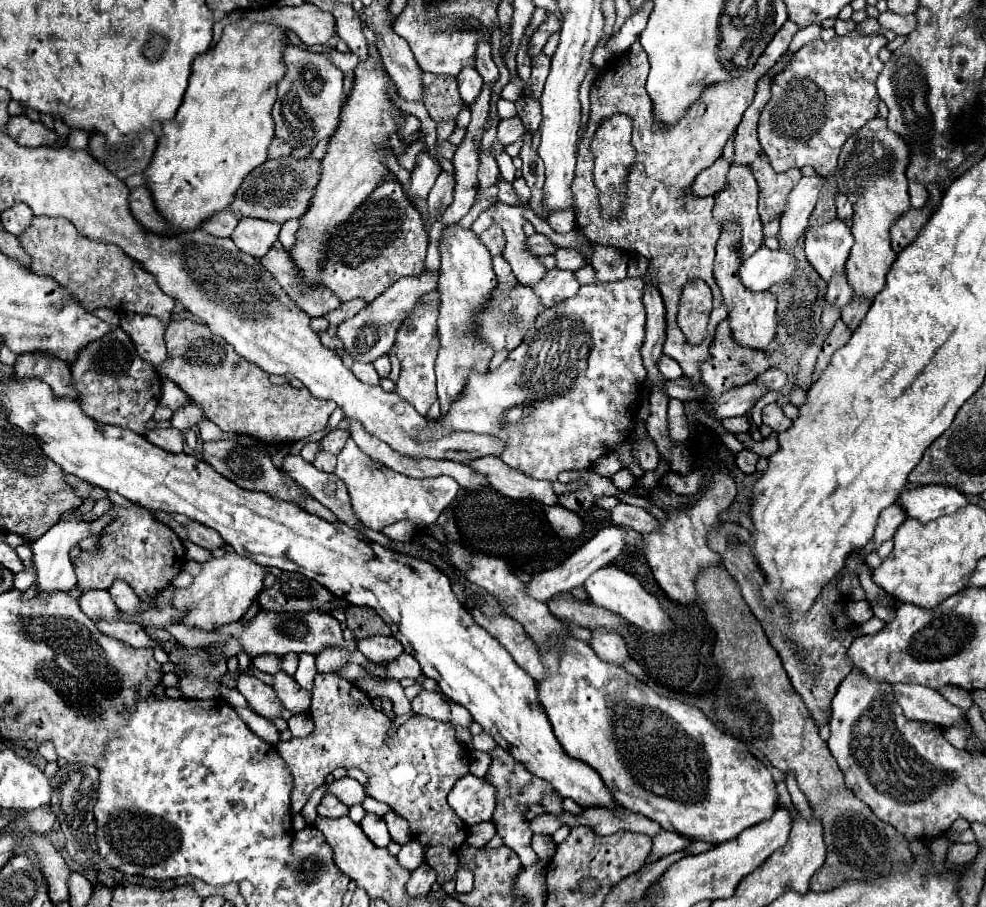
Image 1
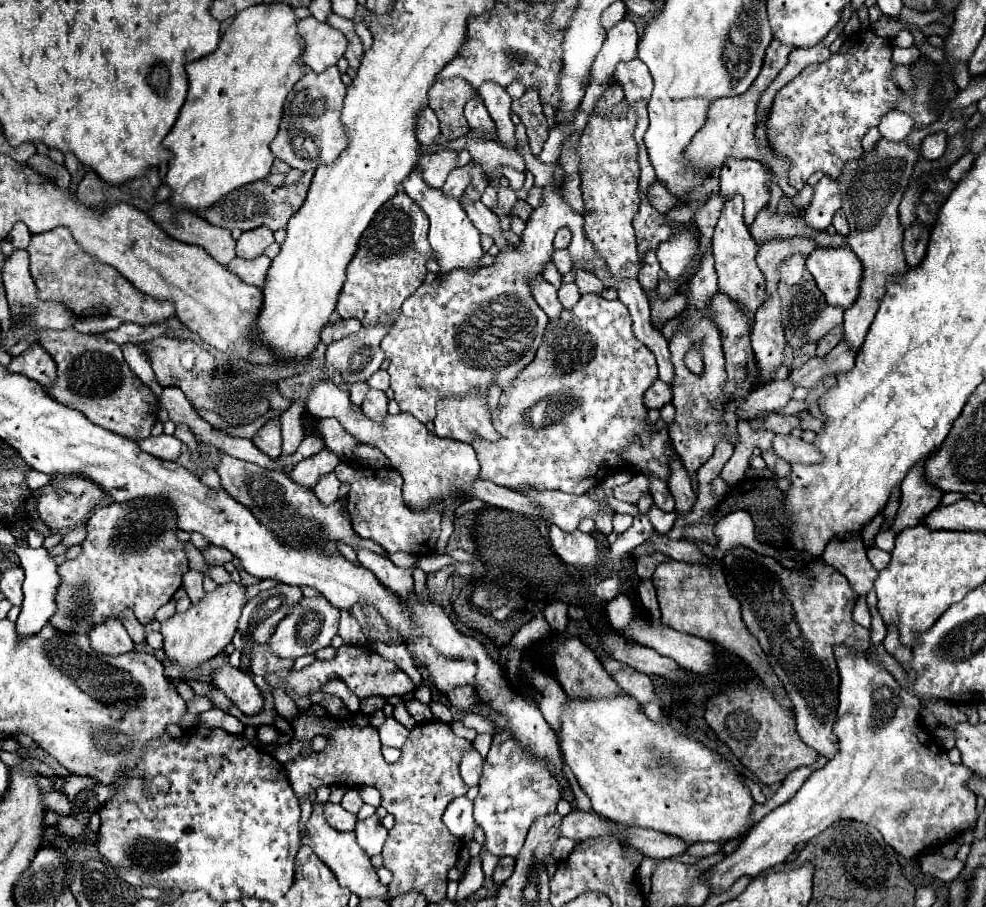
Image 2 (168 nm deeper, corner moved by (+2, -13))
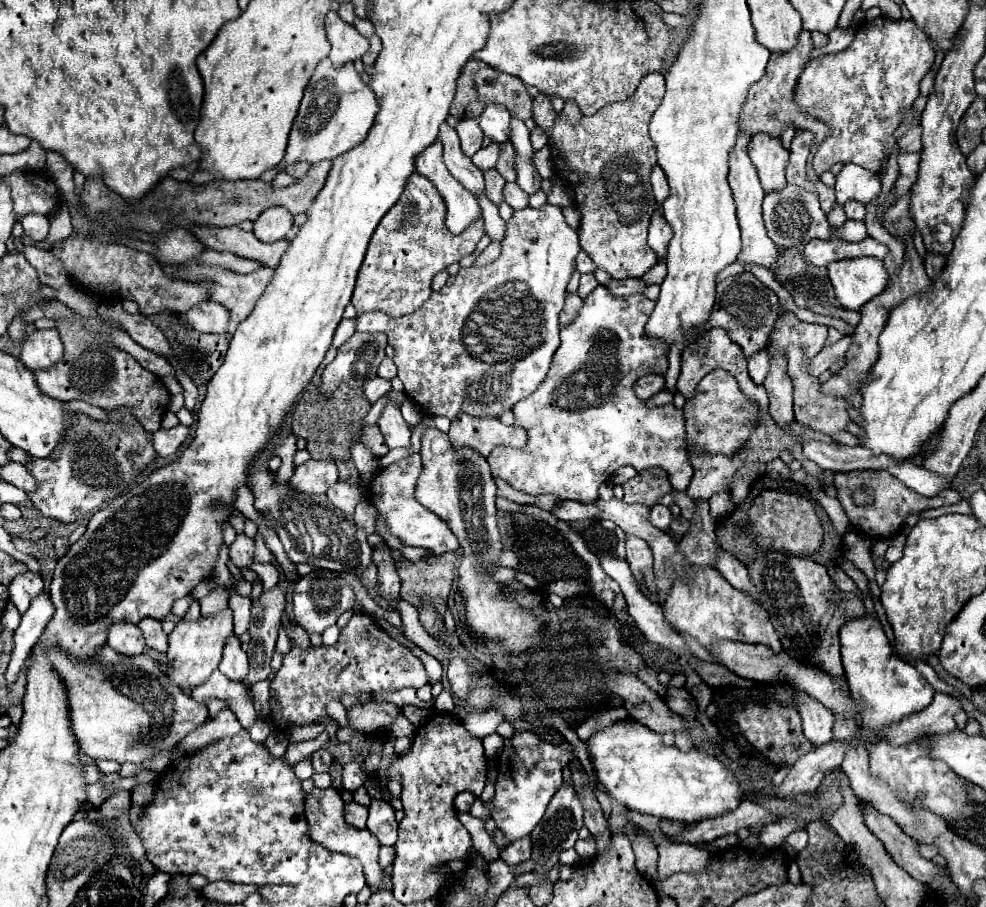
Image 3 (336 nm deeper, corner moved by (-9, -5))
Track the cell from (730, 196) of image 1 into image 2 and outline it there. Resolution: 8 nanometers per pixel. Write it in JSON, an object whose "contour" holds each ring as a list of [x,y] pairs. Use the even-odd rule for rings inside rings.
{"contour":[[[725,160],[721,168],[721,196],[731,200],[733,196],[743,196],[745,200],[745,224],[751,226],[757,212],[761,212],[769,202],[767,192],[767,172],[757,160]]]}

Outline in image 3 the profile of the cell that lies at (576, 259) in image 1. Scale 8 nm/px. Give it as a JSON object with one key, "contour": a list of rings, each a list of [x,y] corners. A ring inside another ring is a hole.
{"contour":[[[628,278],[628,280],[612,280],[608,284],[608,290],[614,296],[630,296],[630,294],[644,294],[646,284],[642,278]]]}

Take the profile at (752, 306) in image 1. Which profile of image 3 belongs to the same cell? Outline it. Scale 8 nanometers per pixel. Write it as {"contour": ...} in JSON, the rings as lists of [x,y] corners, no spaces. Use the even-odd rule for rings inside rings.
{"contour":[[[740,132],[738,140],[734,144],[734,148],[730,150],[730,174],[728,174],[728,182],[734,194],[734,202],[736,202],[736,216],[740,222],[740,230],[742,230],[742,252],[738,254],[738,262],[740,264],[758,264],[764,268],[772,268],[778,260],[778,248],[776,244],[768,238],[766,228],[764,228],[764,220],[762,220],[762,198],[764,198],[764,190],[760,186],[758,180],[758,172],[750,162],[750,156],[746,152],[746,146],[750,142],[750,136]]]}

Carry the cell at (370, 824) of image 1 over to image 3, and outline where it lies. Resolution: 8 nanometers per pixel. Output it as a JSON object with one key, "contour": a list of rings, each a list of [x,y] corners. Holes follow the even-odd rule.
{"contour":[[[372,798],[368,810],[370,810],[368,830],[380,840],[382,846],[394,846],[396,830],[398,830],[398,822],[394,818],[394,808],[384,800]]]}

